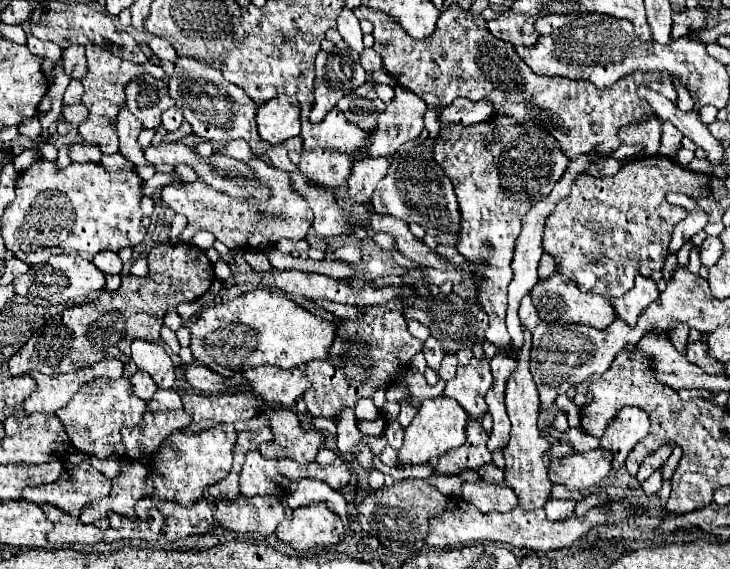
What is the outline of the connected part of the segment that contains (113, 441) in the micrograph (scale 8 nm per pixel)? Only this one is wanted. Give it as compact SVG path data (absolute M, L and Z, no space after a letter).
M92 379L78 391L70 403L56 411L56 417L64 425L70 443L76 449L84 449L94 453L98 459L122 459L124 457L124 443L120 437L122 427L134 427L142 421L146 413L146 403L142 399L134 399L130 395L128 379Z

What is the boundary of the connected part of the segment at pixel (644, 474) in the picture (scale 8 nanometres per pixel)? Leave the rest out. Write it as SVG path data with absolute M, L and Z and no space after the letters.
M662 445L658 451L654 451L654 455L648 455L648 457L644 459L644 463L642 463L642 467L640 467L636 479L638 479L640 483L644 483L656 469L660 469L660 467L664 465L664 461L670 457L670 453L672 453L672 447L670 447L670 445Z

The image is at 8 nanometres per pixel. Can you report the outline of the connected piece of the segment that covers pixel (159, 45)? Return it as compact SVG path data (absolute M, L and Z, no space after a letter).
M152 37L152 39L148 41L148 47L150 47L152 53L154 53L158 59L162 59L162 61L170 61L170 63L174 63L174 61L178 59L174 47L172 47L168 41L164 41L164 39Z

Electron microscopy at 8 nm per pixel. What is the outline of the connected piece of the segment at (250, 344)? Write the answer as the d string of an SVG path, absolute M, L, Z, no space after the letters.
M250 291L228 303L204 307L190 321L190 349L196 361L222 377L234 377L244 367L272 365L280 369L302 367L312 359L326 359L336 333L334 321L324 321L282 293Z

